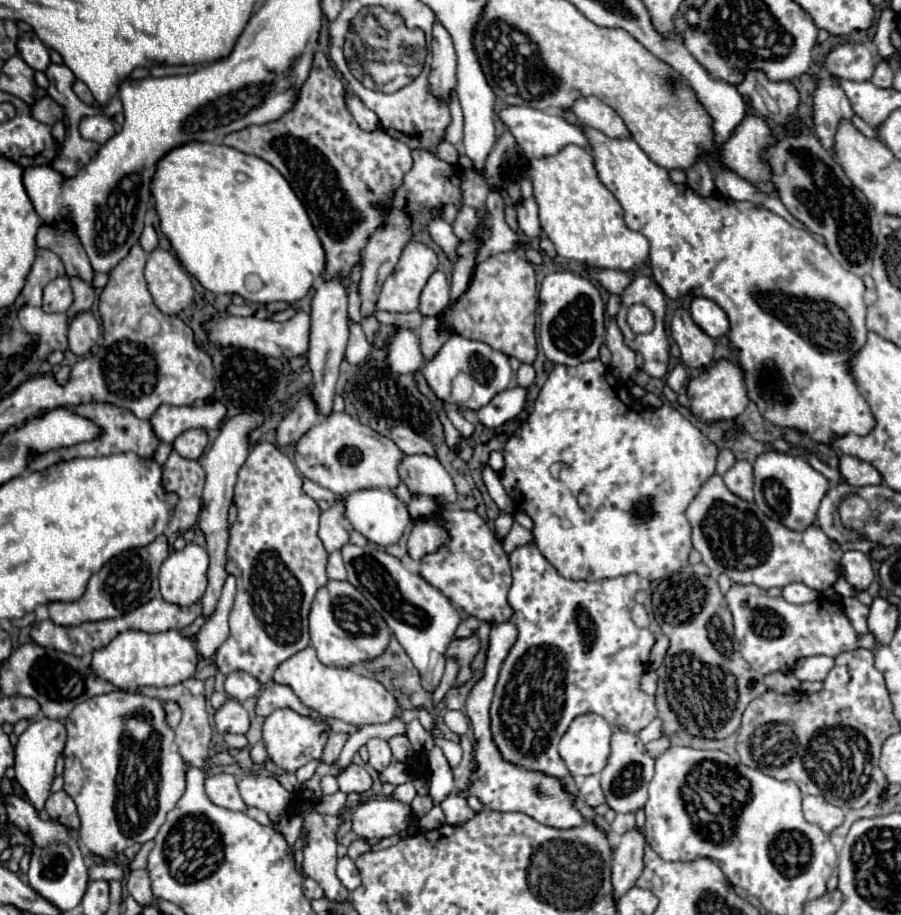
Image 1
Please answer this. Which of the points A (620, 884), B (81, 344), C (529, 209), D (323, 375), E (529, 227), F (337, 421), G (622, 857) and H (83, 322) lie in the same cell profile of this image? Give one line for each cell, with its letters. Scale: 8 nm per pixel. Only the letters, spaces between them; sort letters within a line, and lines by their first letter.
A G
B H
C E
D
F

